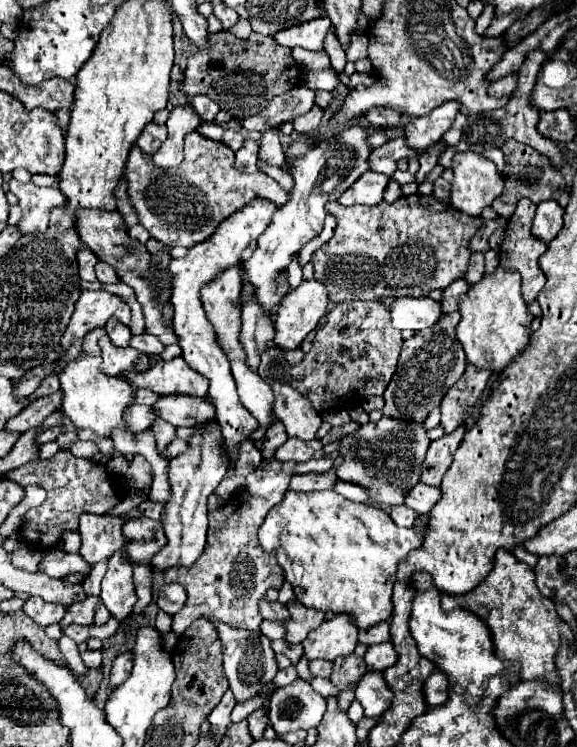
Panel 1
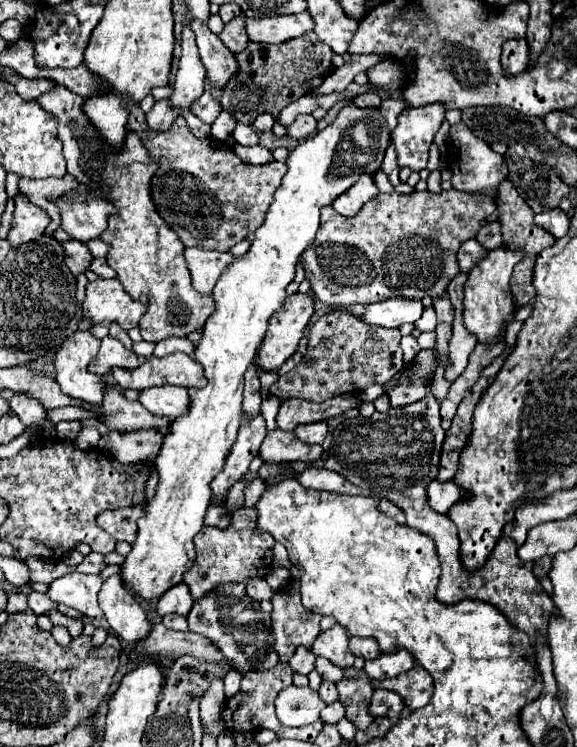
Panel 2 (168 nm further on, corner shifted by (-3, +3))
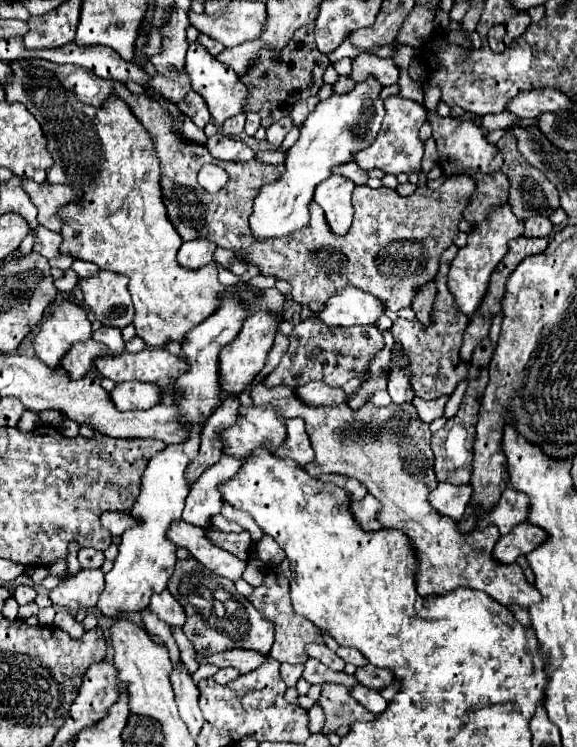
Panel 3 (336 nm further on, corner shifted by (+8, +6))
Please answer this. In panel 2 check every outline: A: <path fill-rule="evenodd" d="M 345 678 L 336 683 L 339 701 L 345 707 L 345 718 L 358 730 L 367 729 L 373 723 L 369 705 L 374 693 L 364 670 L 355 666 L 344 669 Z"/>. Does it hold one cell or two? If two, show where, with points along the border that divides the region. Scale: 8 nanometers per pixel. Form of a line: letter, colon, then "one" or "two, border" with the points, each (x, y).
A: one

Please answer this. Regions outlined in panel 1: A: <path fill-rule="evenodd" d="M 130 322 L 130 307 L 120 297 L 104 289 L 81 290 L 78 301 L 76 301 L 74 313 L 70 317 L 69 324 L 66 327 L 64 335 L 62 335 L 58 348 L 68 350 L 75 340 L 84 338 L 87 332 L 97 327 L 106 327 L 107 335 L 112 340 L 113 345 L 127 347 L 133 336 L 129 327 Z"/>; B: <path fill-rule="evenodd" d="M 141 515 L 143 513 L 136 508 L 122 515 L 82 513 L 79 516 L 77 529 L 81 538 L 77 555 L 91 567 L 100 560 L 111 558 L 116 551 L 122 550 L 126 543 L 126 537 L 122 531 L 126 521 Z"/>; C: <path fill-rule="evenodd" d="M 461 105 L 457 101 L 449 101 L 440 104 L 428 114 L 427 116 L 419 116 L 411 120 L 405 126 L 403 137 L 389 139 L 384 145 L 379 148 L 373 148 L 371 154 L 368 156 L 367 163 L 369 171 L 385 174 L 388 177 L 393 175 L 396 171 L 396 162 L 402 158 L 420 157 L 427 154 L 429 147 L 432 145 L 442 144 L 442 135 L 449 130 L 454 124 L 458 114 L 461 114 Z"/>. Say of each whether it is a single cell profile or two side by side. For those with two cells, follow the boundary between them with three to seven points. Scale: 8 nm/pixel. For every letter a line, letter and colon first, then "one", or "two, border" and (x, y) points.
A: two, border (128, 325), (116, 318), (111, 318), (105, 324), (106, 326)
B: one
C: two, border (403, 136), (406, 143), (412, 148), (426, 149)

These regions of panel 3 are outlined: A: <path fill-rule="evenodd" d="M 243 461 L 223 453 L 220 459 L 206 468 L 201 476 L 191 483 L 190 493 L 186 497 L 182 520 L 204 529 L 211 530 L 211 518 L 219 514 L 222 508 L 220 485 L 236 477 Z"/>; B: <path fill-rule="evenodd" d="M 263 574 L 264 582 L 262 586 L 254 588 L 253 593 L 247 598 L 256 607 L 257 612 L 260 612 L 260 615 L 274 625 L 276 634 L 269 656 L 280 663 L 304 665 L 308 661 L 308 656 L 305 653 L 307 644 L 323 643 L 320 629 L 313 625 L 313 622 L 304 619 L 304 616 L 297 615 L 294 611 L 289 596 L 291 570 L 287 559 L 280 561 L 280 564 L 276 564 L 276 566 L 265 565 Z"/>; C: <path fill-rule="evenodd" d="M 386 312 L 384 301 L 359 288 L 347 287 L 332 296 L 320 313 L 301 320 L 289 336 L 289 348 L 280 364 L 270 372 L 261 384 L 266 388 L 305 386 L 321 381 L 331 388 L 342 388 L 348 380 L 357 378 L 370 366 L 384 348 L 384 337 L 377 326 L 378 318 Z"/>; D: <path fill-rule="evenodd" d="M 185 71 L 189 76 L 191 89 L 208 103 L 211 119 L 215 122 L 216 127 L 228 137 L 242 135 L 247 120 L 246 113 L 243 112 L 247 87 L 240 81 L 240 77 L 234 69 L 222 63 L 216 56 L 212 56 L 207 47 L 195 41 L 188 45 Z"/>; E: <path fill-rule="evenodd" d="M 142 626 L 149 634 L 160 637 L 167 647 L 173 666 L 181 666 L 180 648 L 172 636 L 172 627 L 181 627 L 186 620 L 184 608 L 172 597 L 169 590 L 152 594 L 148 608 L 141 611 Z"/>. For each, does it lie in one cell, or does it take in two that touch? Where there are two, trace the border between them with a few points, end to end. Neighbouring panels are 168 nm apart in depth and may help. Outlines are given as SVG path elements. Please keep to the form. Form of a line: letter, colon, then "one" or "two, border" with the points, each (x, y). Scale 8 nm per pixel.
A: one
B: one
C: two, border (316, 314), (325, 323), (333, 326), (376, 325)
D: two, border (242, 111), (227, 119), (220, 126), (220, 129)
E: two, border (146, 608), (159, 617), (171, 627)

